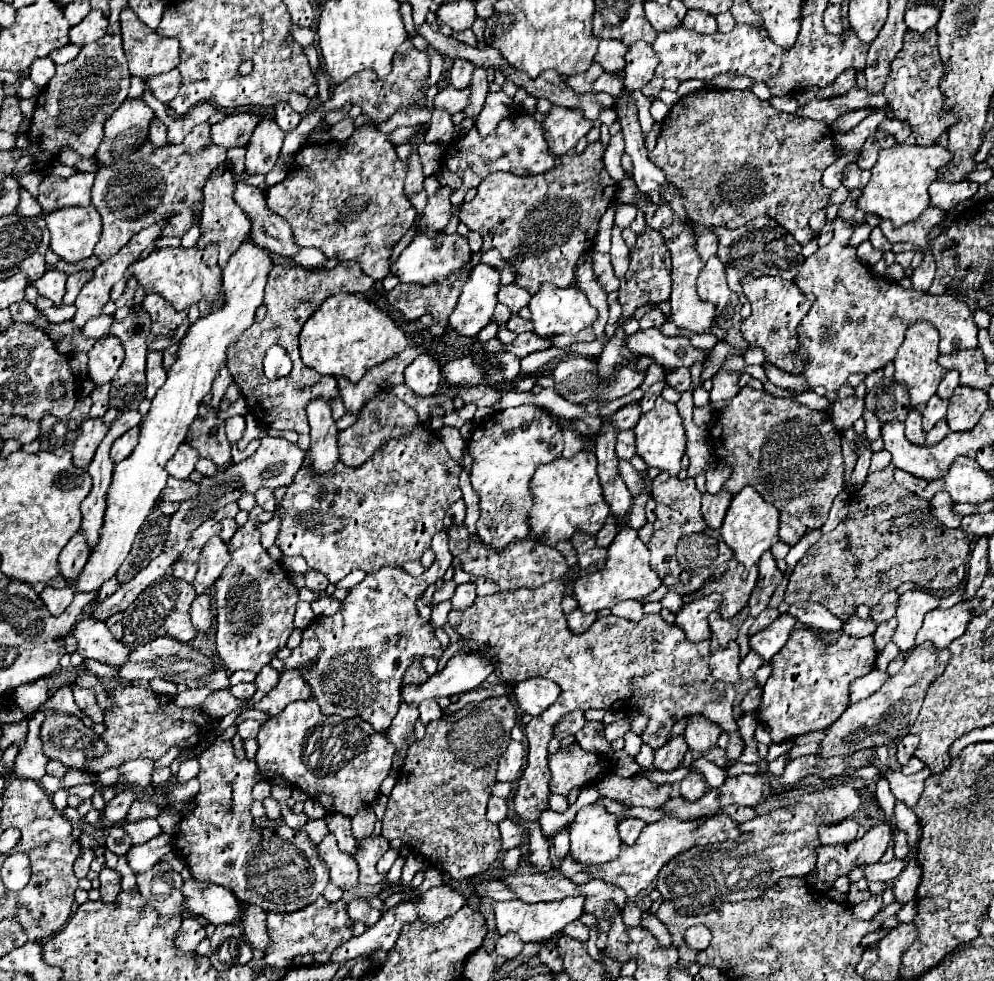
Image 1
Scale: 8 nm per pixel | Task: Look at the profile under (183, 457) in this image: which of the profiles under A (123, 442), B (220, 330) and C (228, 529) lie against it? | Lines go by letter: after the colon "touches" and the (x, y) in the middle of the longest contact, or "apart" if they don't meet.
A: apart
B: touches (169, 460)
C: apart

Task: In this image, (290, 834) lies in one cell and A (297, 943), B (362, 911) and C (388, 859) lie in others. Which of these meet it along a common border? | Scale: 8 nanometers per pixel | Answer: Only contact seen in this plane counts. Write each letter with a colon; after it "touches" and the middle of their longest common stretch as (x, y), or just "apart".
A: touches (296, 909)
B: apart
C: apart

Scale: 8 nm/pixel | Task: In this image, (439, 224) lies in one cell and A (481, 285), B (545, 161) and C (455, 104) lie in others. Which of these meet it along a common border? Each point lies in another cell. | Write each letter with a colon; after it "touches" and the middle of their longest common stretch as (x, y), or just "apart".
A: apart
B: touches (449, 198)
C: apart

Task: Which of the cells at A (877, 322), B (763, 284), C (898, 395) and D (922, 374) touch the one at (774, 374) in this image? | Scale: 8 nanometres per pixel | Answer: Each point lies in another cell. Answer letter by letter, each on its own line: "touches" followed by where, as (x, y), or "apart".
A: touches (806, 380)
B: touches (782, 369)
C: apart
D: apart

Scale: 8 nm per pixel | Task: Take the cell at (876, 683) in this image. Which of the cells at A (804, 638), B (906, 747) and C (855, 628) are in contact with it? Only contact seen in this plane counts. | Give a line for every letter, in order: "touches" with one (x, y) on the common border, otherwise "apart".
A: touches (856, 679)
B: apart
C: apart

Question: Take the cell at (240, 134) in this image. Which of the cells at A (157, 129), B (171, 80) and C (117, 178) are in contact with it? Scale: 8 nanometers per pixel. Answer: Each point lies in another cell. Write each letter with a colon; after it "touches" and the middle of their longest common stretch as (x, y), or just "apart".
A: apart
B: apart
C: touches (213, 142)

